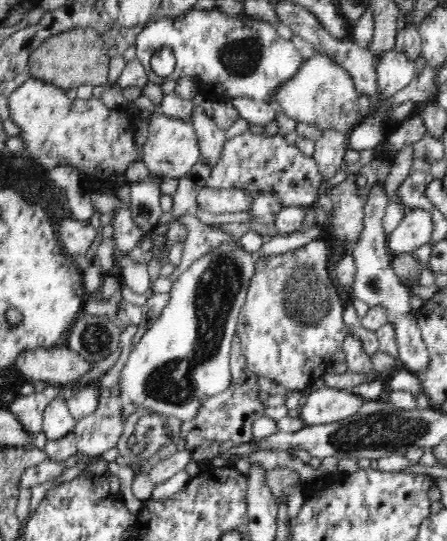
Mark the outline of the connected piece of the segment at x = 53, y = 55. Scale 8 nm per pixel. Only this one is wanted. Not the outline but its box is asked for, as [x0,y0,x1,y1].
[28,27,110,90]

